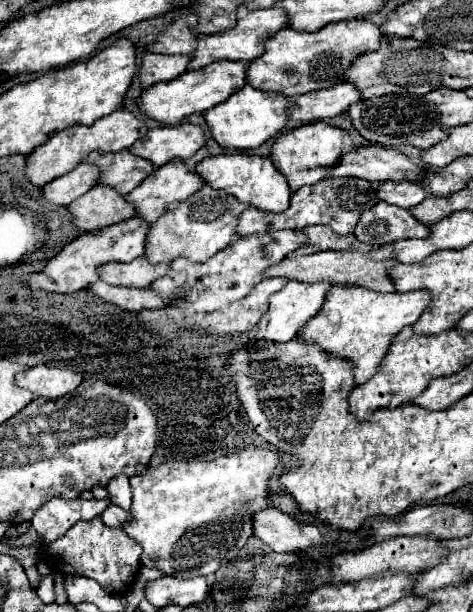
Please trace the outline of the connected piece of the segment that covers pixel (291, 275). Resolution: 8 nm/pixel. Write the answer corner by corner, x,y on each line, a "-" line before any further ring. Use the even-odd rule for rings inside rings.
385,244
381,248
371,250
369,254
363,252
317,252
311,256
293,256
285,258
279,264
269,266
263,276
265,278
275,278
283,276
287,280
299,280
305,284
315,284
315,282
329,282
331,286
361,286
361,288
371,288
375,292
395,292
395,286
391,284
391,278
387,276
387,268
397,264
391,260
391,244

